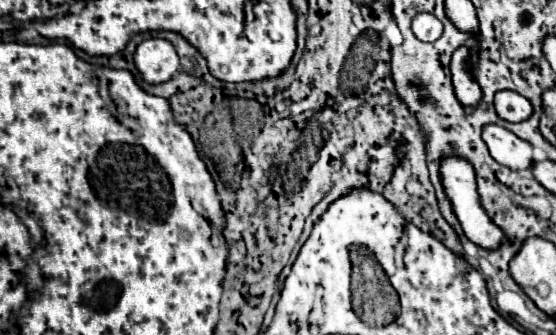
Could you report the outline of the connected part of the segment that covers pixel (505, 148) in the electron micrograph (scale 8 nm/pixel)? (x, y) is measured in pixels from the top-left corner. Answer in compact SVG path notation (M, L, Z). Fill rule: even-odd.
M486 126L484 128L484 142L488 144L488 150L492 158L512 170L528 170L532 168L532 144L518 138L510 130L502 126Z

